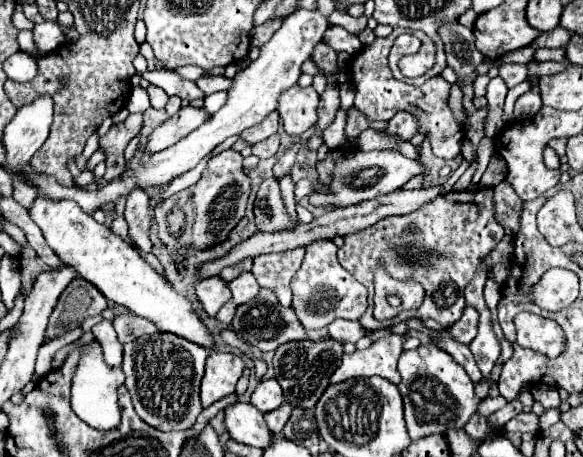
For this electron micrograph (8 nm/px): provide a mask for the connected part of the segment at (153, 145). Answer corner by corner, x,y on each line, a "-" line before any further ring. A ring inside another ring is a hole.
192,105
180,107
180,111
176,115
172,115
168,121
164,121
160,127
154,129
154,133
150,135
150,141
146,145
146,151
158,153
158,151
174,145
176,141
186,137
190,131
194,131
208,119
210,119
210,113
204,107
192,107

